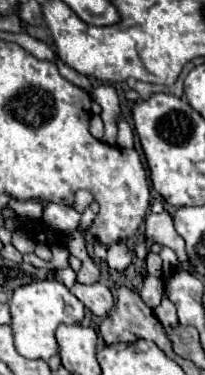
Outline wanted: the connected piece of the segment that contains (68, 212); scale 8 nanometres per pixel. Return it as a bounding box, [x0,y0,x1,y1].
[42,203,80,235]

